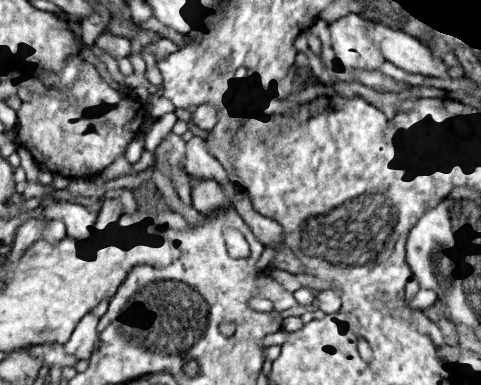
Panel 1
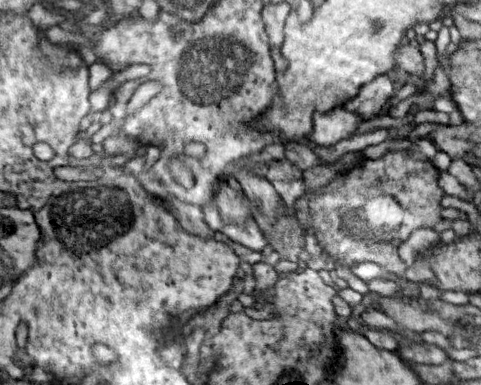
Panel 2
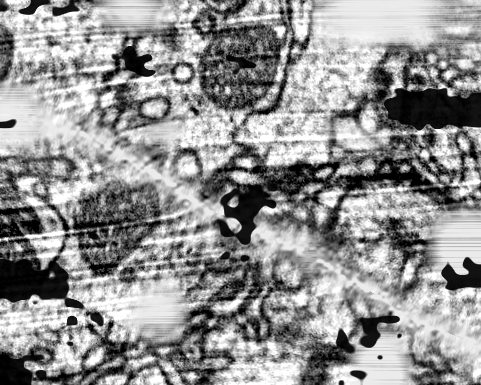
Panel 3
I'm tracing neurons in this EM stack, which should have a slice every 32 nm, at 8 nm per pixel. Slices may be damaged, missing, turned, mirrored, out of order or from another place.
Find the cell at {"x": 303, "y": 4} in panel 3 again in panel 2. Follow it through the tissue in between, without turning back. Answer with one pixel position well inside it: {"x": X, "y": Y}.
{"x": 273, "y": 18}

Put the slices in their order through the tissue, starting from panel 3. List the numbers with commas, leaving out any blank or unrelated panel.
3, 1, 2

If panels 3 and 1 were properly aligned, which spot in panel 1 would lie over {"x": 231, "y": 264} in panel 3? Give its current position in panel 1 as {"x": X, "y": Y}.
{"x": 245, "y": 147}

